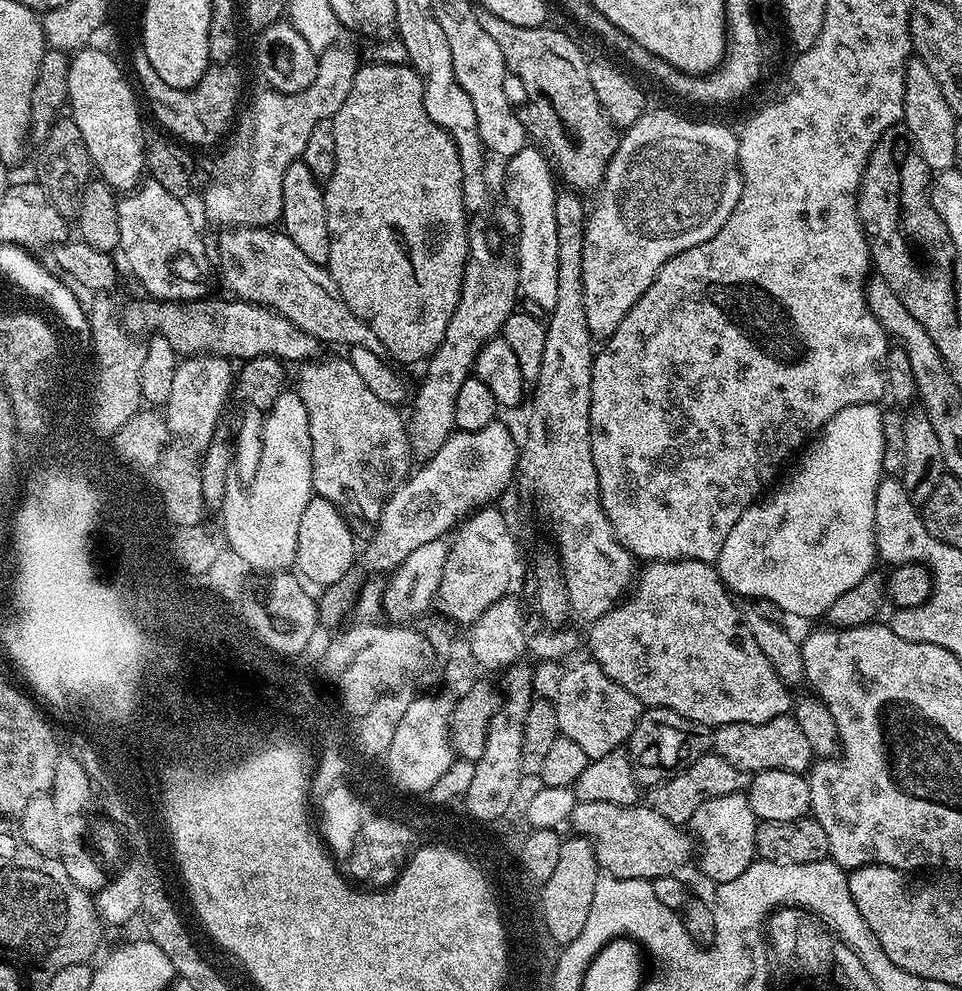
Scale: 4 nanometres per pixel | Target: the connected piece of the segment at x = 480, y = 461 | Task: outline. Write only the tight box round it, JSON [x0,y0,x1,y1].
[360,422,518,574]

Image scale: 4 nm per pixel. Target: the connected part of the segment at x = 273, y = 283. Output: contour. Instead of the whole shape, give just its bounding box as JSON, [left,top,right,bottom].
[220,226,383,354]

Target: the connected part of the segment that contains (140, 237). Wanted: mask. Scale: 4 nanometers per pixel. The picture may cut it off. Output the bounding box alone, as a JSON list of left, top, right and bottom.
[116,178,208,302]

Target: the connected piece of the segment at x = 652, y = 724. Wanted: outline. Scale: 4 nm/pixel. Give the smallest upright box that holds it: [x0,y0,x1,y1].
[626,708,712,786]

